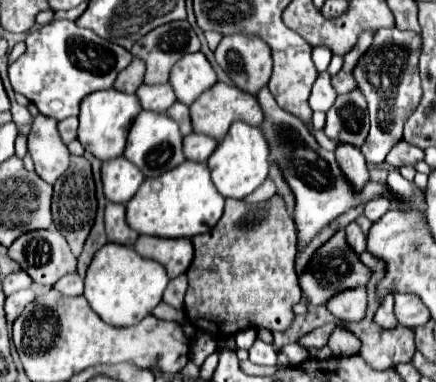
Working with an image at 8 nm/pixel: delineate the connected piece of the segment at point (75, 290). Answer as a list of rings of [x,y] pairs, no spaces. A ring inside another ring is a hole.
[[[73,272],[73,274],[67,274],[61,280],[57,280],[53,288],[57,292],[61,292],[63,296],[79,296],[79,294],[83,294],[83,278],[77,272]]]

